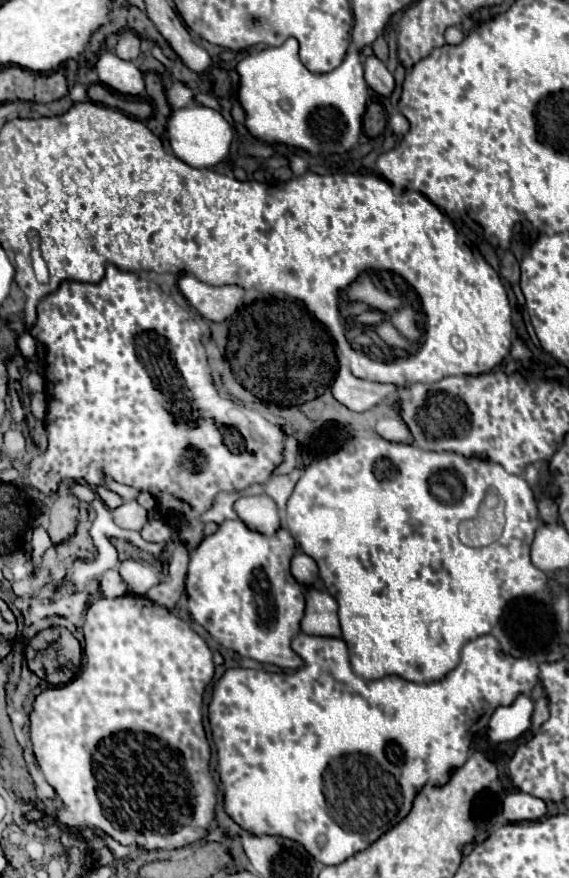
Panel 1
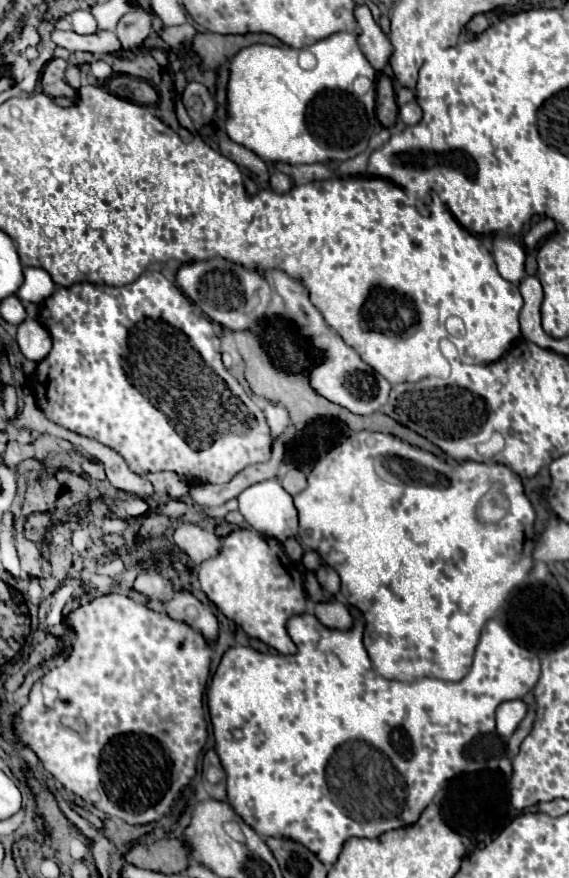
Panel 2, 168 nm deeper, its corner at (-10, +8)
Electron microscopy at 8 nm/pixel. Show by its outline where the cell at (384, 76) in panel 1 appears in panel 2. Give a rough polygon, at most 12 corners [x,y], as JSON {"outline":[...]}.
{"outline":[[368,5],[354,7],[358,43],[376,71],[390,59],[392,45]]}

